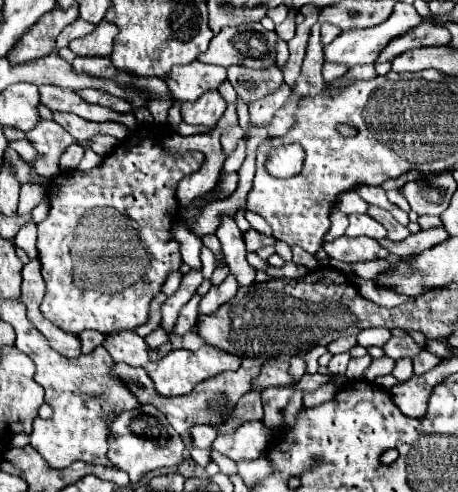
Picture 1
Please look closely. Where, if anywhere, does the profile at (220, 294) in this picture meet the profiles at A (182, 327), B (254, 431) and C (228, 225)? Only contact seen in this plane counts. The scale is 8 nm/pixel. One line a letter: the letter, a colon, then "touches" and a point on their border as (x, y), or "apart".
A: touches (199, 305)
B: apart
C: touches (234, 278)

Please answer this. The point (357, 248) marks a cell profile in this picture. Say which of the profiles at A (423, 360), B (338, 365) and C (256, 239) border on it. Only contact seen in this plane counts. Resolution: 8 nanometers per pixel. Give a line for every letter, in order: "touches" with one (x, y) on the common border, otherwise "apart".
A: apart
B: apart
C: apart

